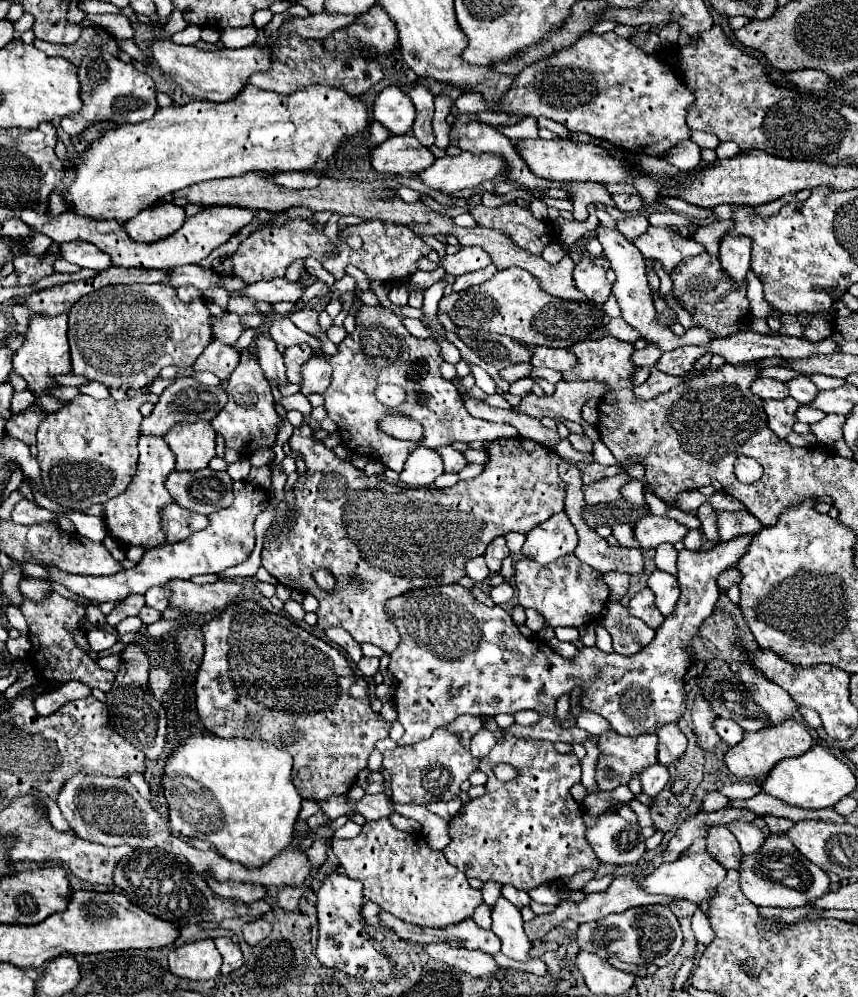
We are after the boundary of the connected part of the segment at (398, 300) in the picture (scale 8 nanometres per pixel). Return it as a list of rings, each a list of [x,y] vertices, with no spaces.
[[[402,285],[402,287],[394,287],[394,289],[388,293],[388,297],[390,297],[390,301],[396,303],[396,305],[408,305],[408,291],[406,291],[404,285]]]

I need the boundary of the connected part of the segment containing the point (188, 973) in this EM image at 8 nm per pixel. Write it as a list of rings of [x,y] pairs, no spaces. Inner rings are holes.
[[[202,939],[170,951],[168,965],[170,971],[178,977],[192,979],[192,981],[208,981],[218,977],[222,959],[214,941]]]

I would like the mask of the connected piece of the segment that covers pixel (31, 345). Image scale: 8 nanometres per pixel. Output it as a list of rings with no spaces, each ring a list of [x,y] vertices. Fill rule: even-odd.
[[[34,315],[30,319],[30,327],[26,331],[24,345],[14,355],[14,371],[22,375],[28,381],[28,389],[38,397],[52,397],[50,389],[60,387],[54,379],[54,375],[68,375],[72,373],[72,359],[70,359],[70,347],[68,347],[68,317],[38,317]]]

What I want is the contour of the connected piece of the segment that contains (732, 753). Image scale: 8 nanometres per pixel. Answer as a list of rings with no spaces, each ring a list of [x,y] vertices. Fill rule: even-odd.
[[[790,719],[788,723],[782,723],[780,727],[770,727],[770,729],[758,731],[758,733],[746,733],[738,745],[730,747],[724,761],[726,761],[726,767],[730,769],[730,773],[734,773],[738,779],[748,781],[748,783],[754,783],[754,779],[756,779],[758,783],[762,783],[764,777],[774,769],[774,765],[778,761],[782,761],[784,757],[798,757],[798,755],[806,753],[812,745],[814,745],[814,739],[808,733],[806,725]]]

